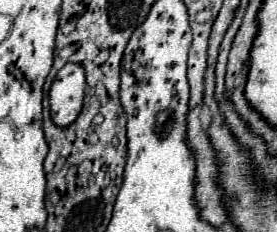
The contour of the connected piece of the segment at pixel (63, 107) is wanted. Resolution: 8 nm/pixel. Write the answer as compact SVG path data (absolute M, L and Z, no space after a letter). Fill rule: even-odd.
M65 64L49 90L51 120L57 126L65 128L71 122L75 122L83 106L83 92L85 92L83 66Z

